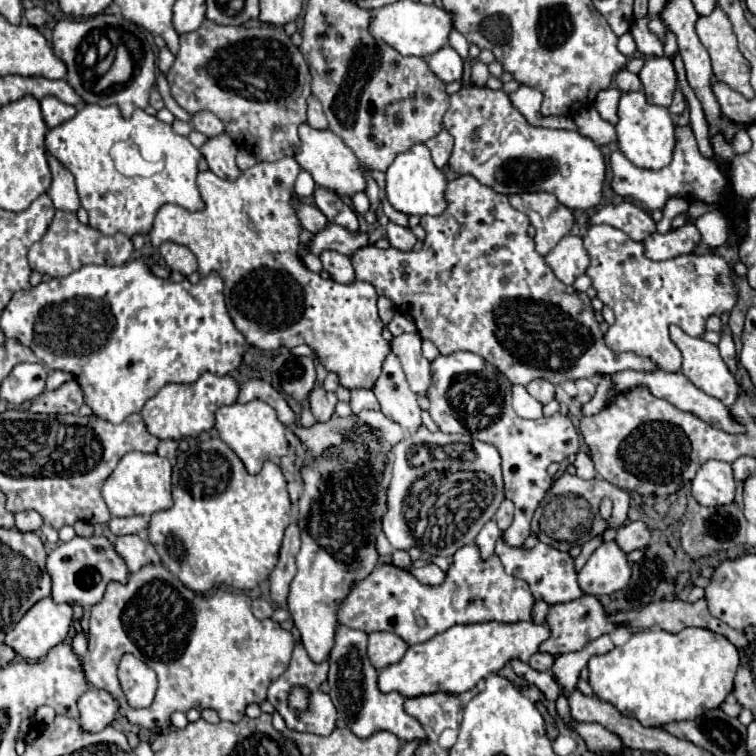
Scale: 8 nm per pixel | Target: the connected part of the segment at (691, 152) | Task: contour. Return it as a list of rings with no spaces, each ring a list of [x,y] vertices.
[[[676,127],[676,149],[674,149],[674,159],[668,167],[652,171],[652,169],[642,169],[636,167],[634,163],[628,163],[628,159],[624,159],[624,155],[620,155],[620,151],[612,151],[610,157],[610,167],[612,167],[612,189],[614,193],[622,195],[624,199],[632,199],[636,203],[640,203],[642,209],[646,211],[654,211],[654,209],[662,209],[664,203],[670,197],[686,197],[688,201],[706,201],[706,203],[718,203],[722,201],[722,209],[726,211],[728,217],[740,217],[744,213],[736,213],[734,211],[734,195],[726,195],[724,199],[720,199],[720,193],[726,189],[728,185],[728,177],[726,173],[720,171],[720,167],[712,161],[700,155],[698,147],[696,147],[696,139],[690,127]]]

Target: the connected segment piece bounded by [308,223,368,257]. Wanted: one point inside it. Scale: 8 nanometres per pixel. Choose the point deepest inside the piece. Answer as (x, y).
(332, 237)

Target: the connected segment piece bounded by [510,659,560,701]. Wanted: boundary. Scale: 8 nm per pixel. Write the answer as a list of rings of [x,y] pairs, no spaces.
[[[512,659],[510,665],[516,671],[516,675],[520,675],[528,683],[536,685],[546,695],[546,699],[552,699],[554,701],[560,695],[560,687],[558,687],[556,679],[552,677],[552,673],[548,673],[548,671],[536,671],[536,669],[532,669],[528,663],[524,663],[520,659]]]

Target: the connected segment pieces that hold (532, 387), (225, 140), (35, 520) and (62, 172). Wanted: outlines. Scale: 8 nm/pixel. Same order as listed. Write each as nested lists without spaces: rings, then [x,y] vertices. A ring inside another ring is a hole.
[[[534,379],[532,383],[526,385],[528,393],[532,397],[536,397],[540,403],[548,403],[554,399],[554,385],[548,383],[548,381],[542,381],[542,379]]]
[[[218,135],[206,141],[206,145],[200,149],[200,153],[206,157],[208,167],[212,173],[216,173],[220,179],[238,179],[240,169],[234,161],[236,157],[236,143],[228,135]]]
[[[20,511],[16,513],[16,529],[20,531],[38,531],[42,525],[42,515],[38,511]]]
[[[48,153],[48,165],[52,171],[52,187],[48,191],[48,197],[52,199],[54,207],[64,211],[76,211],[80,207],[80,199],[76,193],[74,175],[50,153]]]

